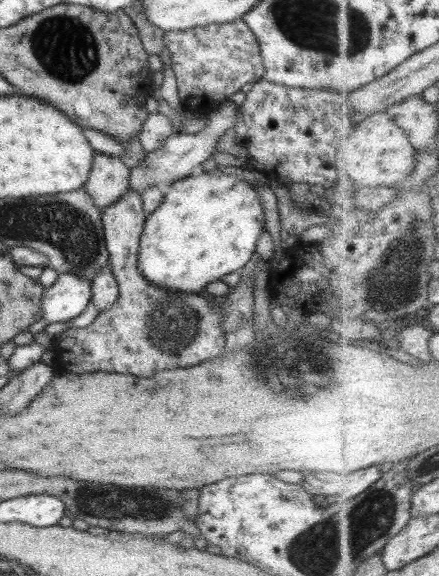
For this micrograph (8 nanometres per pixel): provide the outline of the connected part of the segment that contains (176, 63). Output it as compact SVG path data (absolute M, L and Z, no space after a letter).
M241 19L165 32L162 42L171 55L170 67L176 79L178 97L186 110L206 116L245 83L262 79L264 67L257 40Z

